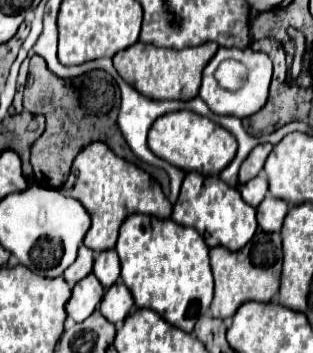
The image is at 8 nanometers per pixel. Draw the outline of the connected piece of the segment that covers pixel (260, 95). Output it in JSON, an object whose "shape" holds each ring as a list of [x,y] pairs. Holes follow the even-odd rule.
{"shape":[[[220,47],[220,49],[216,51],[216,55],[210,59],[210,63],[204,67],[202,85],[200,85],[200,93],[198,93],[198,95],[200,95],[200,99],[210,107],[212,113],[216,113],[216,115],[236,115],[236,117],[244,119],[244,117],[250,117],[250,115],[258,113],[258,111],[264,107],[264,103],[266,103],[266,99],[268,99],[270,79],[272,79],[272,61],[270,61],[268,55],[262,55],[262,53],[258,53],[258,51],[252,51],[250,47],[244,49],[244,51]],[[226,59],[236,59],[236,61],[240,61],[242,65],[248,67],[248,79],[246,79],[244,85],[242,85],[240,89],[236,89],[236,91],[222,89],[222,87],[218,85],[218,81],[214,79],[214,71],[216,71],[218,65],[220,65],[222,61],[226,61]]]}

